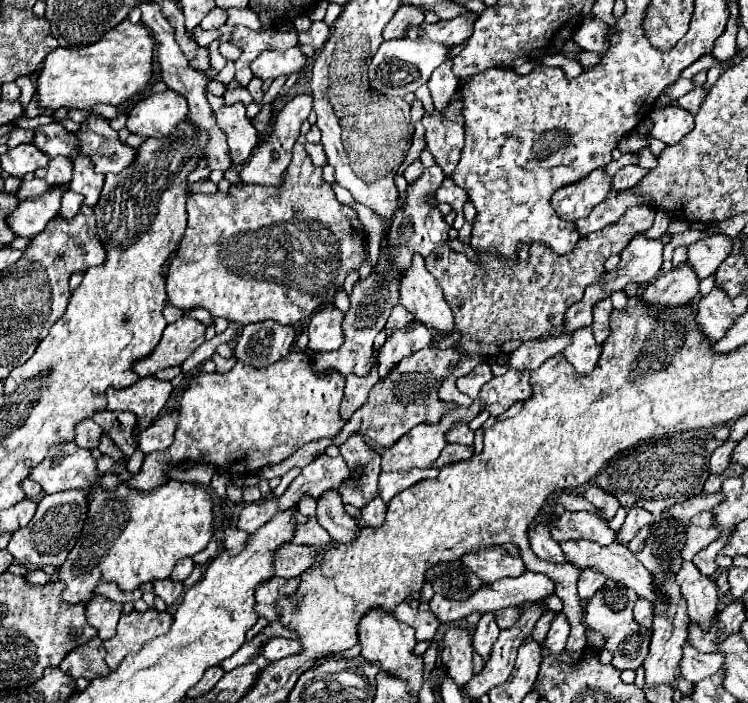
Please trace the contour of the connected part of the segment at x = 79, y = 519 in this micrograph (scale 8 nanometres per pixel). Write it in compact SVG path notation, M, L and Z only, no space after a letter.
M70 489L56 495L44 495L38 503L38 511L34 519L12 535L8 543L8 551L14 555L14 559L20 565L26 565L26 567L30 565L32 569L54 565L58 569L62 567L62 563L66 561L68 553L72 551L74 543L80 537L82 523L86 521L86 513L88 513L88 501L86 501L86 491L82 489Z

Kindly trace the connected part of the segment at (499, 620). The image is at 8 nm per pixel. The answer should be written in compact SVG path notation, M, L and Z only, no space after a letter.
M508 607L508 609L500 609L500 611L494 611L494 619L496 619L496 625L500 629L508 629L516 623L516 617L520 617L518 609L516 607Z

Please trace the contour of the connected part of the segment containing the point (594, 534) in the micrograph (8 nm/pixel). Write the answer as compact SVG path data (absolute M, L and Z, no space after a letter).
M566 511L560 519L550 521L550 529L556 541L588 539L596 541L598 545L610 545L616 539L614 531L606 523L600 523L594 513L582 513L582 511L578 513Z

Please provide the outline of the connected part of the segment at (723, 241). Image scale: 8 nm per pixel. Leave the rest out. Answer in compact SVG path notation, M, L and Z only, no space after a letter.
M712 235L688 247L688 263L696 269L698 277L704 279L716 273L718 265L732 251L732 239L726 235Z

